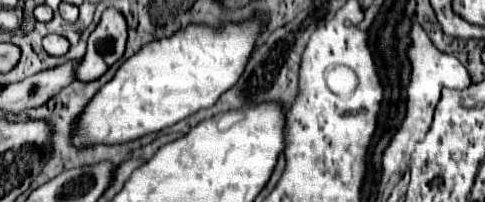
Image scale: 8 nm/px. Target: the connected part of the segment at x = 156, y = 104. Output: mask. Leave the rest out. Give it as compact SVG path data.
M256 19L220 29L188 25L172 37L144 45L136 55L126 59L116 75L86 103L84 111L76 117L72 145L84 149L128 143L172 127L200 109L212 107L242 75L260 25Z

